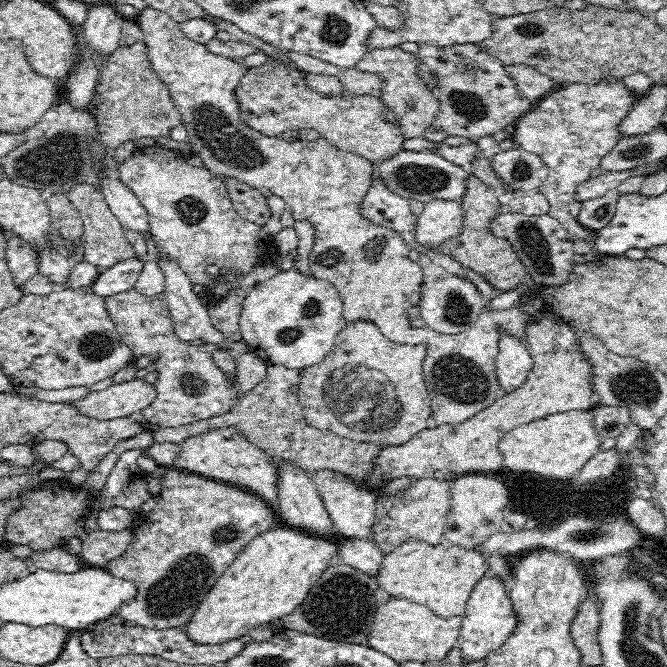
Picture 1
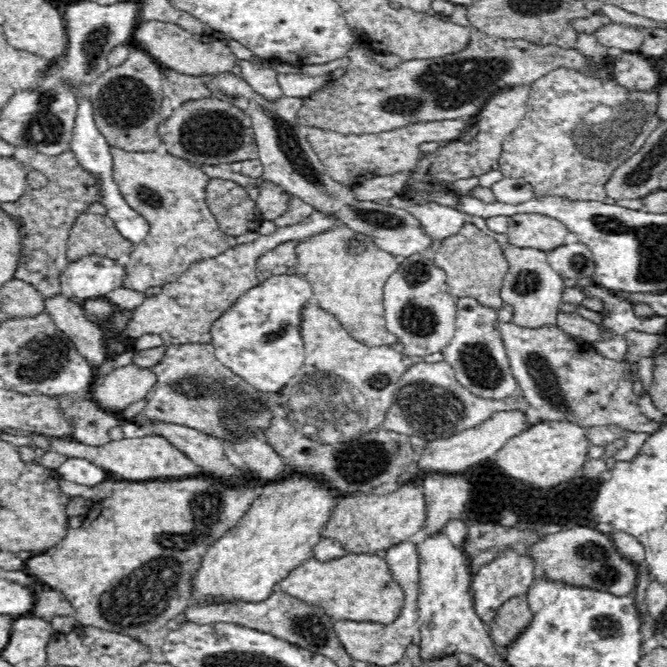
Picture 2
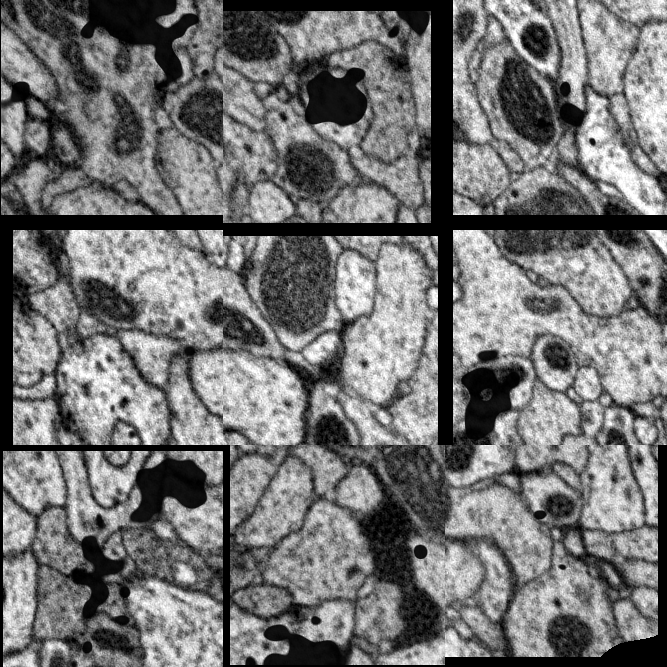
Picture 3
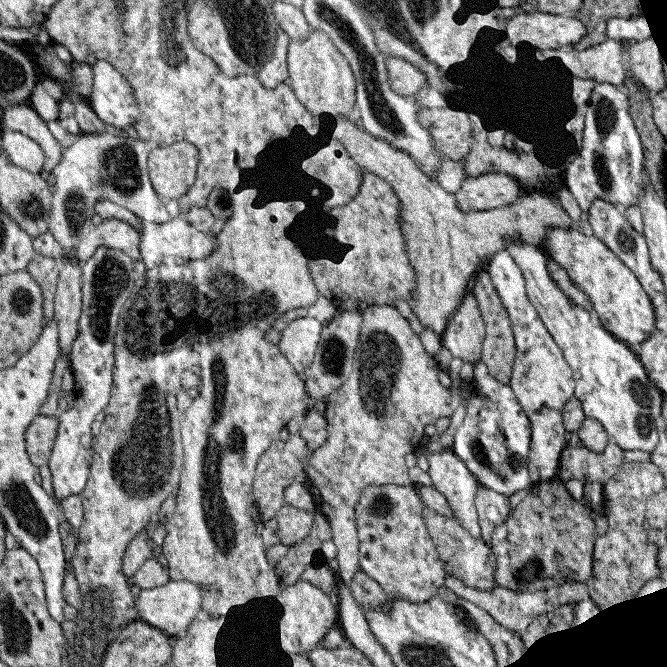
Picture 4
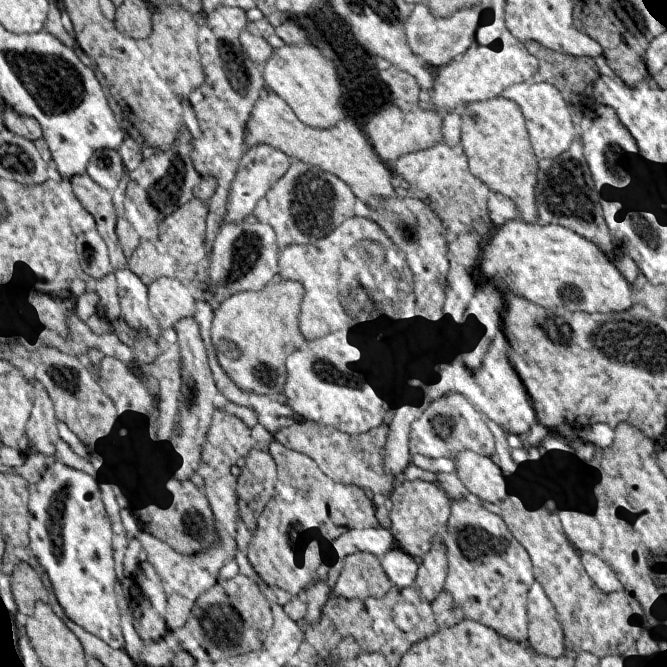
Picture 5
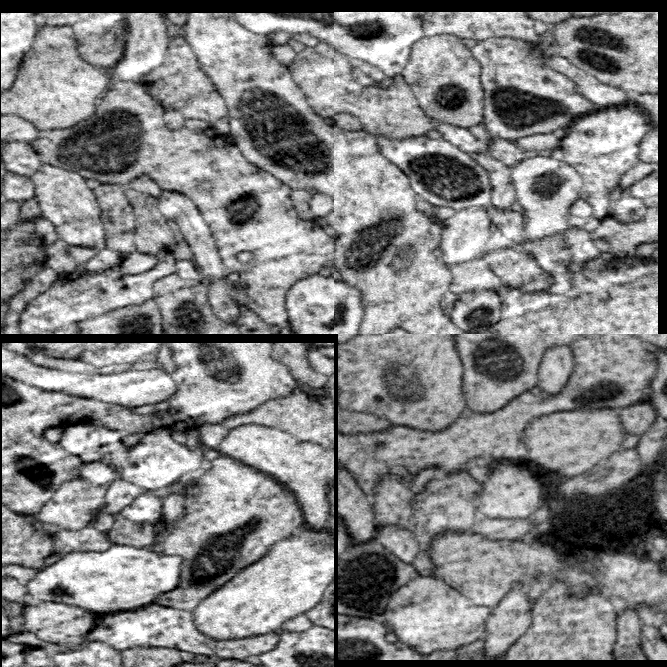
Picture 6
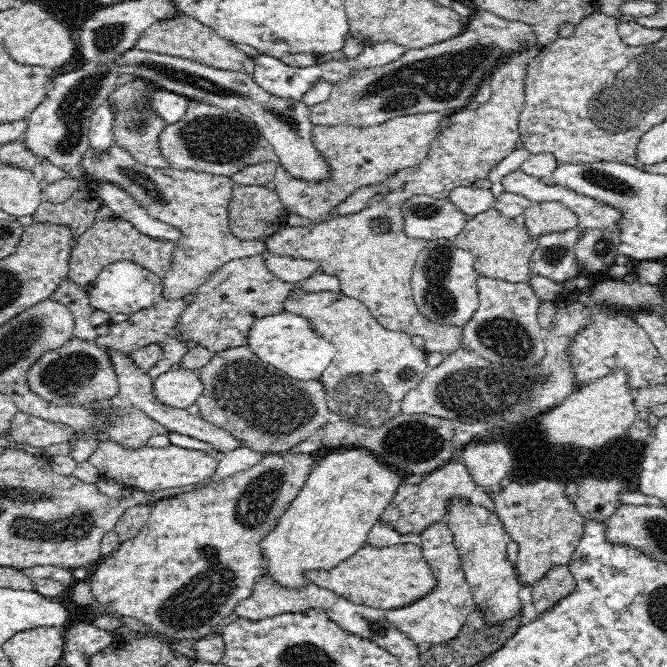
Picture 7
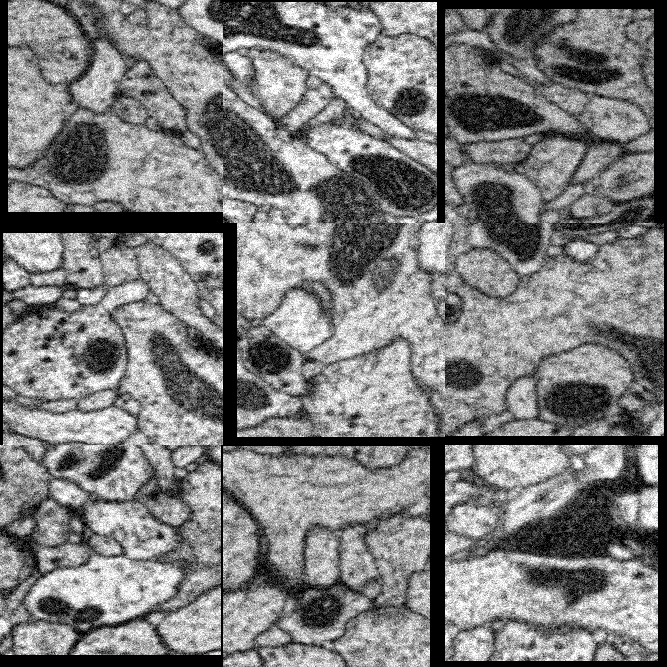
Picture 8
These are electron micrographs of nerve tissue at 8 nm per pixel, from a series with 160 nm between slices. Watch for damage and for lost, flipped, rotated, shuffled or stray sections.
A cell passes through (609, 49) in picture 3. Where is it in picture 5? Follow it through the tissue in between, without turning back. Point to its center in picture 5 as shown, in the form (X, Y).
(151, 625)

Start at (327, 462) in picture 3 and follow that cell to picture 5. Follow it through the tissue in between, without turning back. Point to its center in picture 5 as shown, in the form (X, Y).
(439, 174)

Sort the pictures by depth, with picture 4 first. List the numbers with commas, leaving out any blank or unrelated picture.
4, 8, 6, 1, 5, 2, 7, 3

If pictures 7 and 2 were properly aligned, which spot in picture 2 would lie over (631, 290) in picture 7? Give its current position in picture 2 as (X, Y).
(602, 318)

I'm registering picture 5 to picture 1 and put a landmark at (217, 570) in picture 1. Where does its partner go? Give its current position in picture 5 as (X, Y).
(597, 316)

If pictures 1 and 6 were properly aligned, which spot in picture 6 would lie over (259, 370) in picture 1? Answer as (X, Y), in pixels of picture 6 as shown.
(294, 357)

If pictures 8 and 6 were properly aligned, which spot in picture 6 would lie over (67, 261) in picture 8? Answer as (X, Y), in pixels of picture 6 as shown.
(105, 231)

